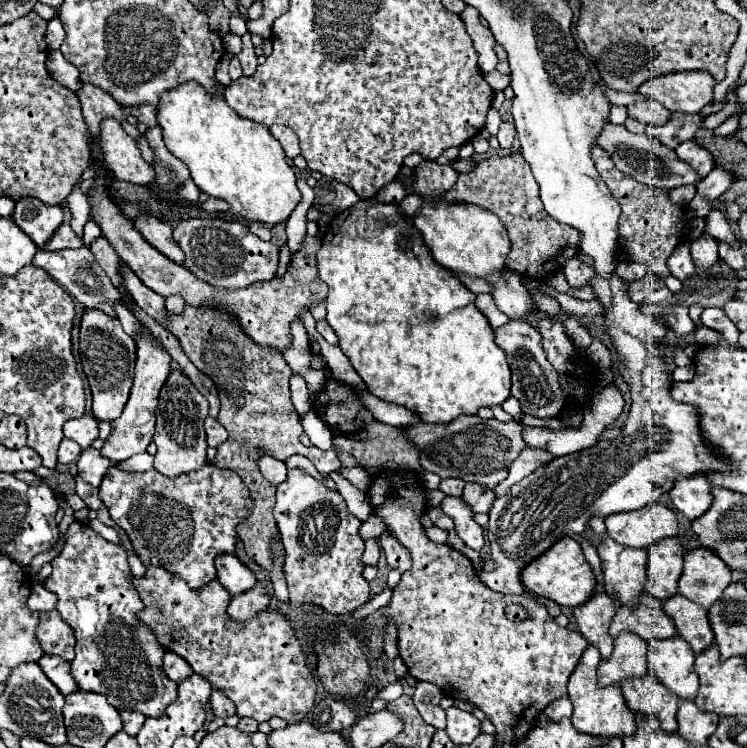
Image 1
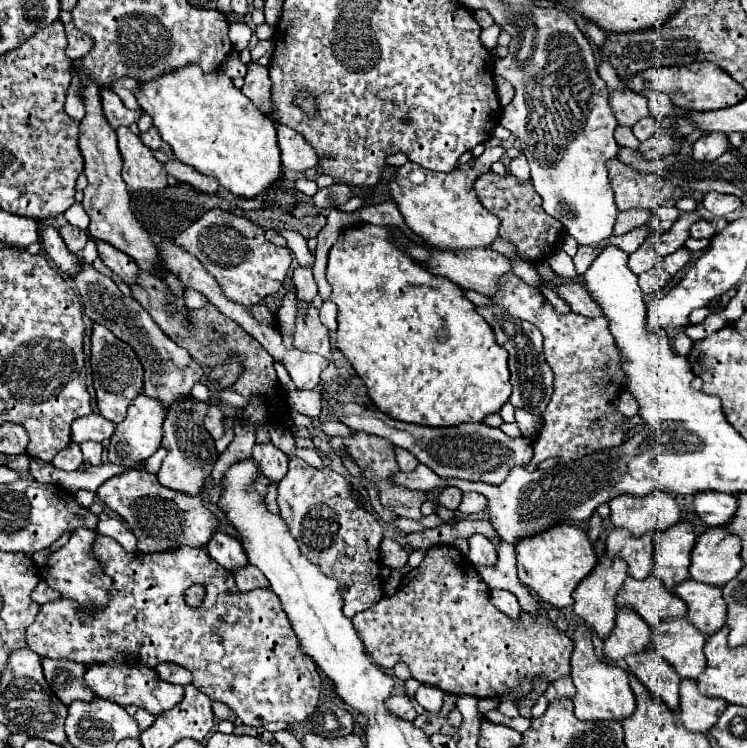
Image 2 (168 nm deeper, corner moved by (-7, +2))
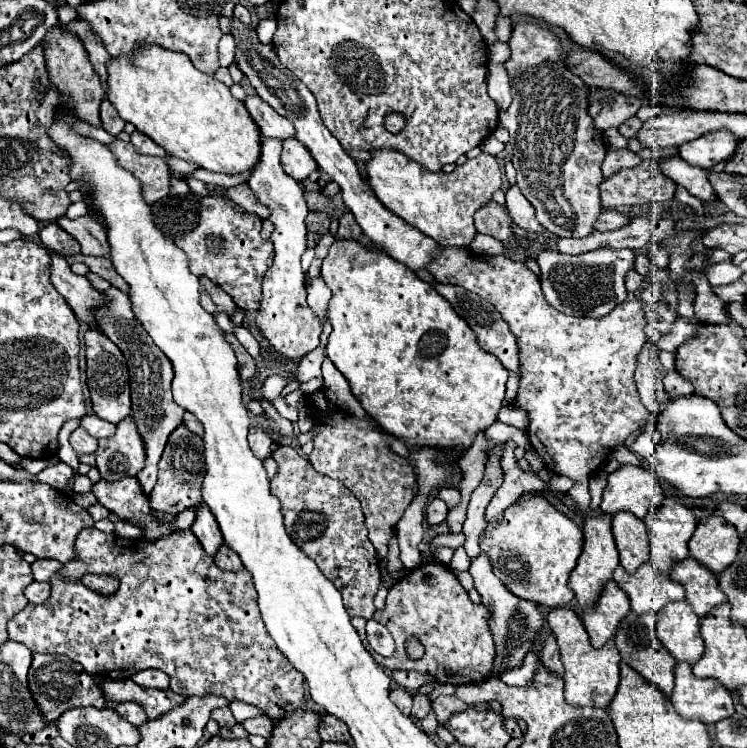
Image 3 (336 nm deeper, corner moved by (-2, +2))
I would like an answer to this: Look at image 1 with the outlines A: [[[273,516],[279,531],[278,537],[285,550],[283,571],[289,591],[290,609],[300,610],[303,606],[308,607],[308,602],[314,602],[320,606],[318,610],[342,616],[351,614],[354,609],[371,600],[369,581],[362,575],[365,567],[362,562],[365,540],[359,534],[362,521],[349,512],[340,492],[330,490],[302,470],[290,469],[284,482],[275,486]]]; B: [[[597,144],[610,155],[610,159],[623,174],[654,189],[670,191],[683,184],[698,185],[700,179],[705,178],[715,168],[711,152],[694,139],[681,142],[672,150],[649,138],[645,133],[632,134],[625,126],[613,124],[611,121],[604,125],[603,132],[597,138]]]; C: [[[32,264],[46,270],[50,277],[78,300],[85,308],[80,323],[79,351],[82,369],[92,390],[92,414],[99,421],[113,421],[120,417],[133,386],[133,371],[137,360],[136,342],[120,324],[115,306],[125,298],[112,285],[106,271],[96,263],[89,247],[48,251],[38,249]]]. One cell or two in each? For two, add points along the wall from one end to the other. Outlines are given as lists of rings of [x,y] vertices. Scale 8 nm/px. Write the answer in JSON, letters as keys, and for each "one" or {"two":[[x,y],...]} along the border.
{"A":"one","B":{"two":[[675,150],[676,155],[701,177]]},"C":{"two":[[85,309],[100,309],[107,315],[117,317]]}}

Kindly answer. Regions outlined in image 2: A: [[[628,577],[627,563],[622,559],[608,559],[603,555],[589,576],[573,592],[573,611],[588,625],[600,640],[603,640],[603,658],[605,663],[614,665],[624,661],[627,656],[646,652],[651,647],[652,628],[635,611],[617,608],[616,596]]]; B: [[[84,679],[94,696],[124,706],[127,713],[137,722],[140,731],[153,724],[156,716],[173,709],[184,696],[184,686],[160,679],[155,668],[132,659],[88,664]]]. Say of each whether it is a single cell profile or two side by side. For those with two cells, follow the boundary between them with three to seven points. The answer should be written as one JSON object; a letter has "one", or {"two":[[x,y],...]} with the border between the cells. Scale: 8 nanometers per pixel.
{"A":{"two":[[618,609],[615,615],[614,628],[604,641]]},"B":{"two":[[125,707],[129,704],[143,707],[154,717]]}}

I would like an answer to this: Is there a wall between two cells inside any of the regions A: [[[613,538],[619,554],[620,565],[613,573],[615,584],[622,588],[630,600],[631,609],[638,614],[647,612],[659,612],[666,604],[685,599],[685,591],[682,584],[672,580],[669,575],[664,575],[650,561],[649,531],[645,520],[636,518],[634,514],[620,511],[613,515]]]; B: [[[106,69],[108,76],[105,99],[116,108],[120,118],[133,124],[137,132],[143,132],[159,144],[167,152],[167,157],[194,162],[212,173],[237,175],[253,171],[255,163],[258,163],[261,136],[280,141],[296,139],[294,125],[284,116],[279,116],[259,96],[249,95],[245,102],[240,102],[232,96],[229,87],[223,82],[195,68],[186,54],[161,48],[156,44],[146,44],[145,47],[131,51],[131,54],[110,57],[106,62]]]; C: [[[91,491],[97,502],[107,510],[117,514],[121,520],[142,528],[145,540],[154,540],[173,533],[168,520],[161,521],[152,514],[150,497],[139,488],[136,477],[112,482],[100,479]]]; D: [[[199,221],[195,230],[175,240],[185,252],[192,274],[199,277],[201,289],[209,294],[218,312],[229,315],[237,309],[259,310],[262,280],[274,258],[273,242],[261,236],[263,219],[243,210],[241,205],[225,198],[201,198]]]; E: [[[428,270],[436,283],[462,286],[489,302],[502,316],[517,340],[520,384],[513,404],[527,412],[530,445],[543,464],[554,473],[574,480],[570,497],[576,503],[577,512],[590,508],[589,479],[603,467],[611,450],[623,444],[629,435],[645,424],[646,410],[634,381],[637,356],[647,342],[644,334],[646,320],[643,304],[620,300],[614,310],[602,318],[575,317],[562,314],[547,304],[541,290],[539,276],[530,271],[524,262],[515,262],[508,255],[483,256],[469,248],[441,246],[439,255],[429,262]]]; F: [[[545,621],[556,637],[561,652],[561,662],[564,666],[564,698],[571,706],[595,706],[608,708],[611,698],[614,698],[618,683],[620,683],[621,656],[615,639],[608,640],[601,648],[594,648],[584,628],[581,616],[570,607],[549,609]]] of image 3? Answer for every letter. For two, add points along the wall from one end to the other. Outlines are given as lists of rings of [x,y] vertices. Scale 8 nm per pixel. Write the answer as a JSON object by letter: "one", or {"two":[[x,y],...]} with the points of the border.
{"A":{"two":[[649,561],[645,561],[631,572],[620,565]]},"B":{"two":[[244,102],[243,105],[246,112],[261,135]]},"C":"one","D":{"two":[[199,277],[204,276],[223,289],[231,297],[237,308]]},"E":"one","F":"one"}

